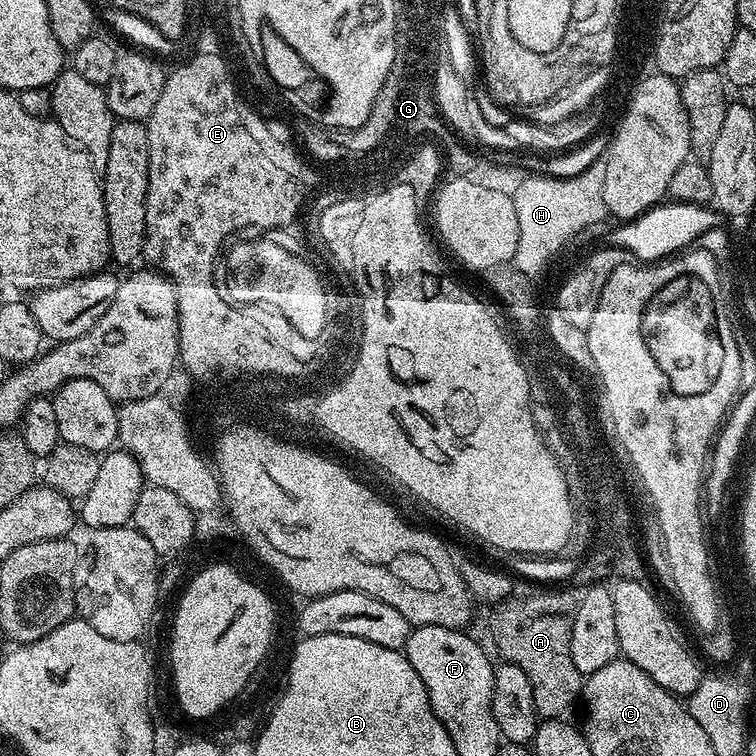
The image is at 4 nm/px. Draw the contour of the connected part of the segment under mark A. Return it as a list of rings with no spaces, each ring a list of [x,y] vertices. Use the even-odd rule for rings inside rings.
[[[532,592],[529,596],[509,595],[491,609],[492,644],[499,659],[518,666],[530,678],[536,711],[544,718],[560,718],[582,696],[582,677],[570,654],[572,613],[577,601],[568,592]]]

